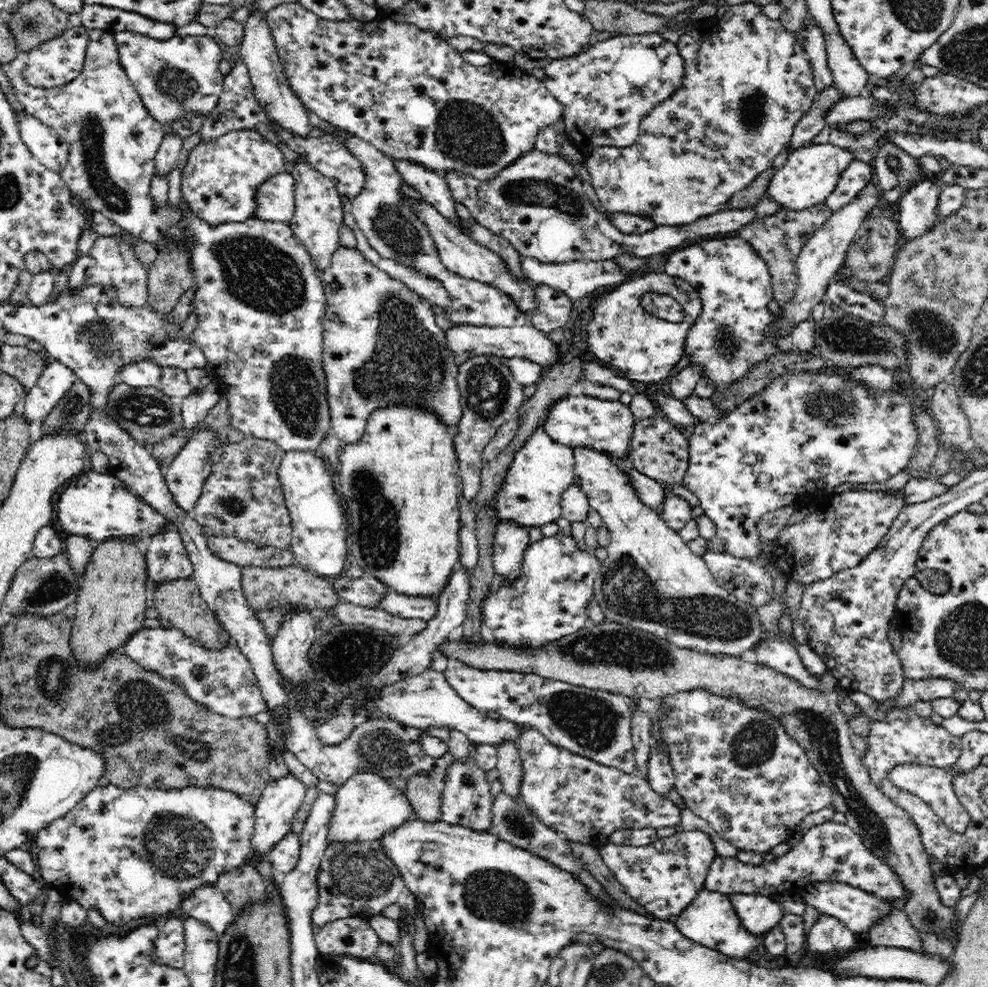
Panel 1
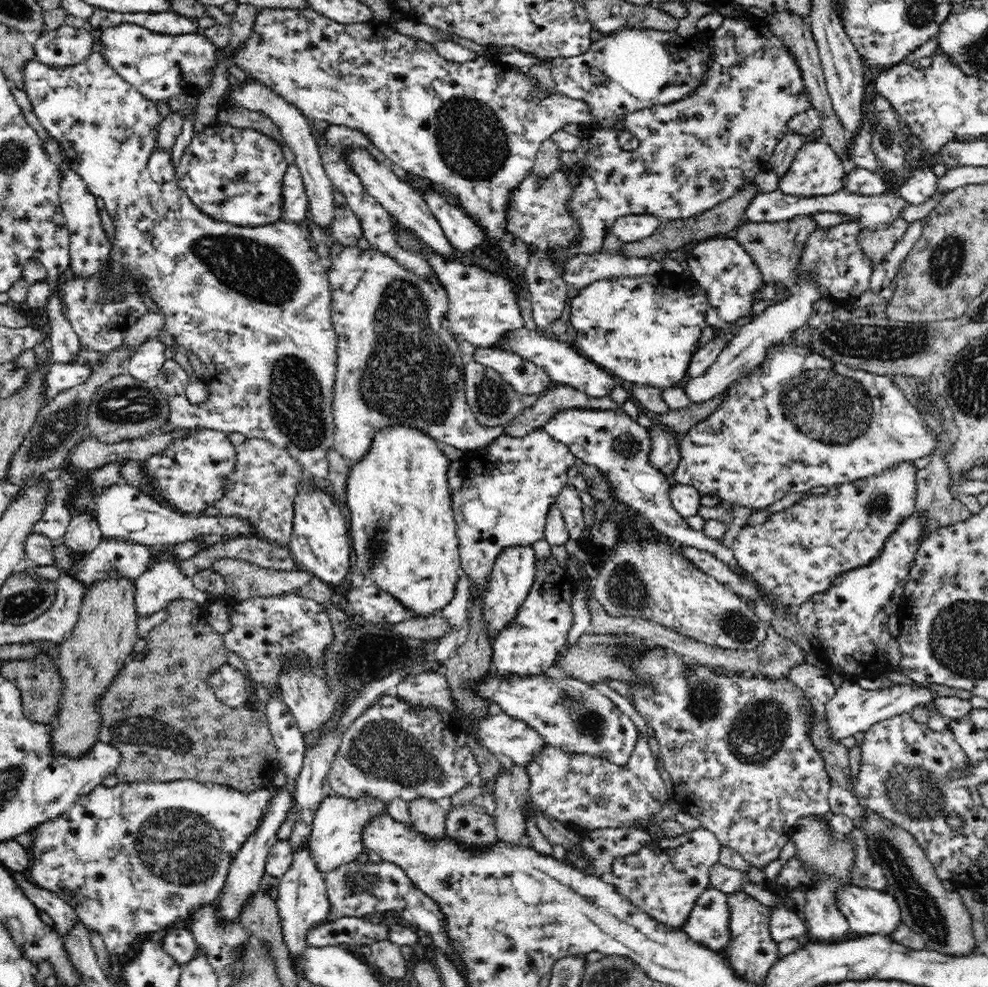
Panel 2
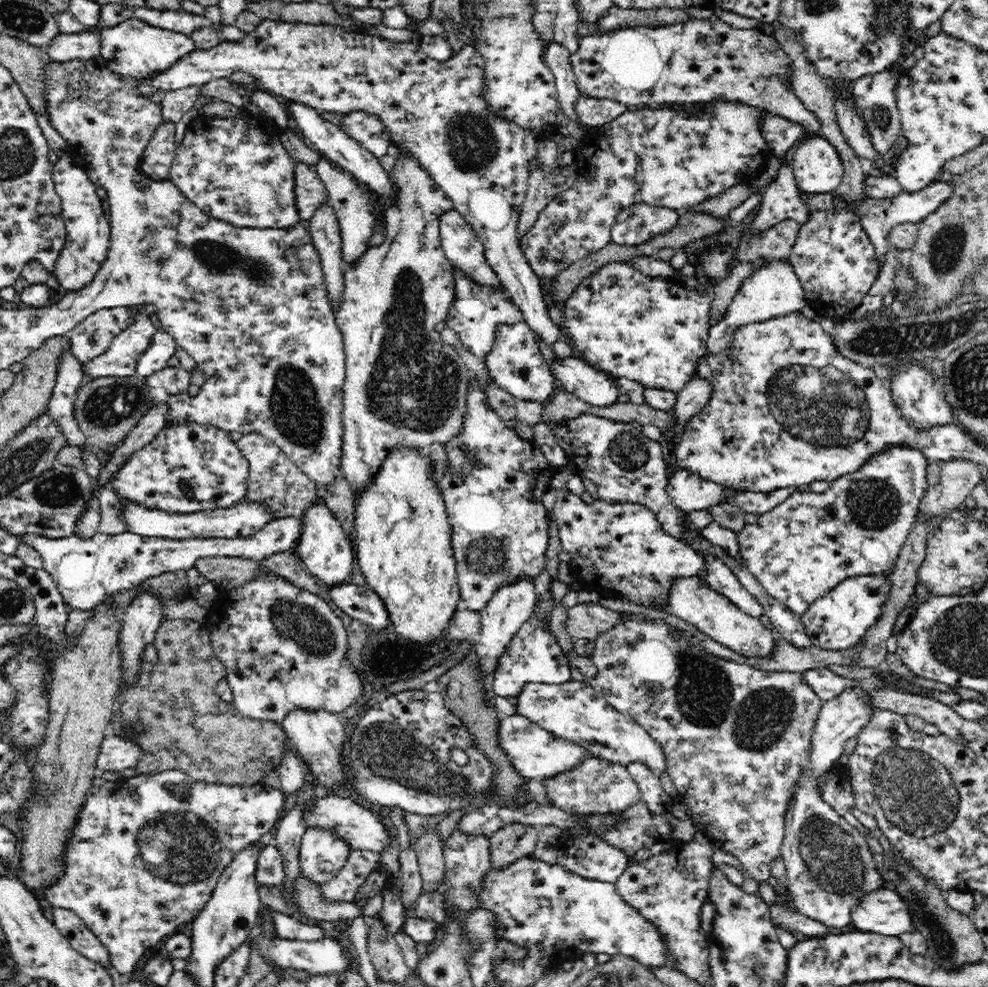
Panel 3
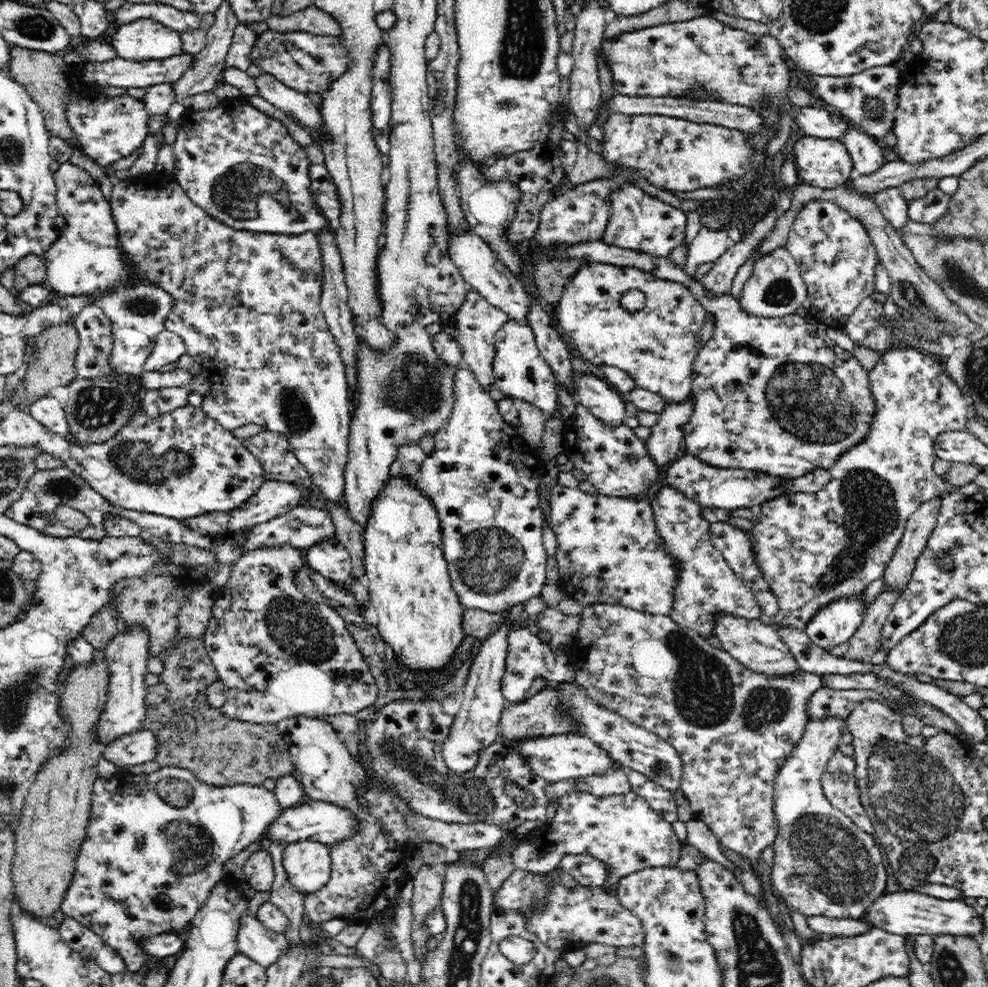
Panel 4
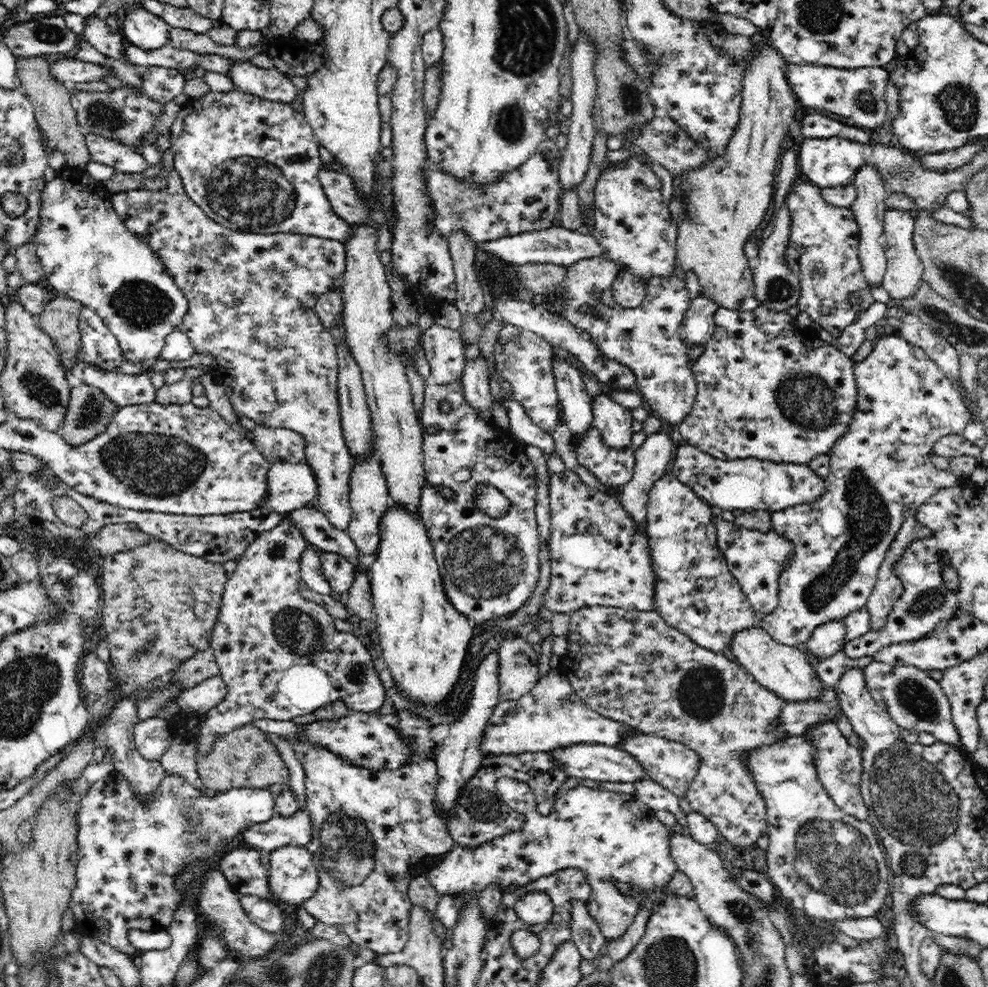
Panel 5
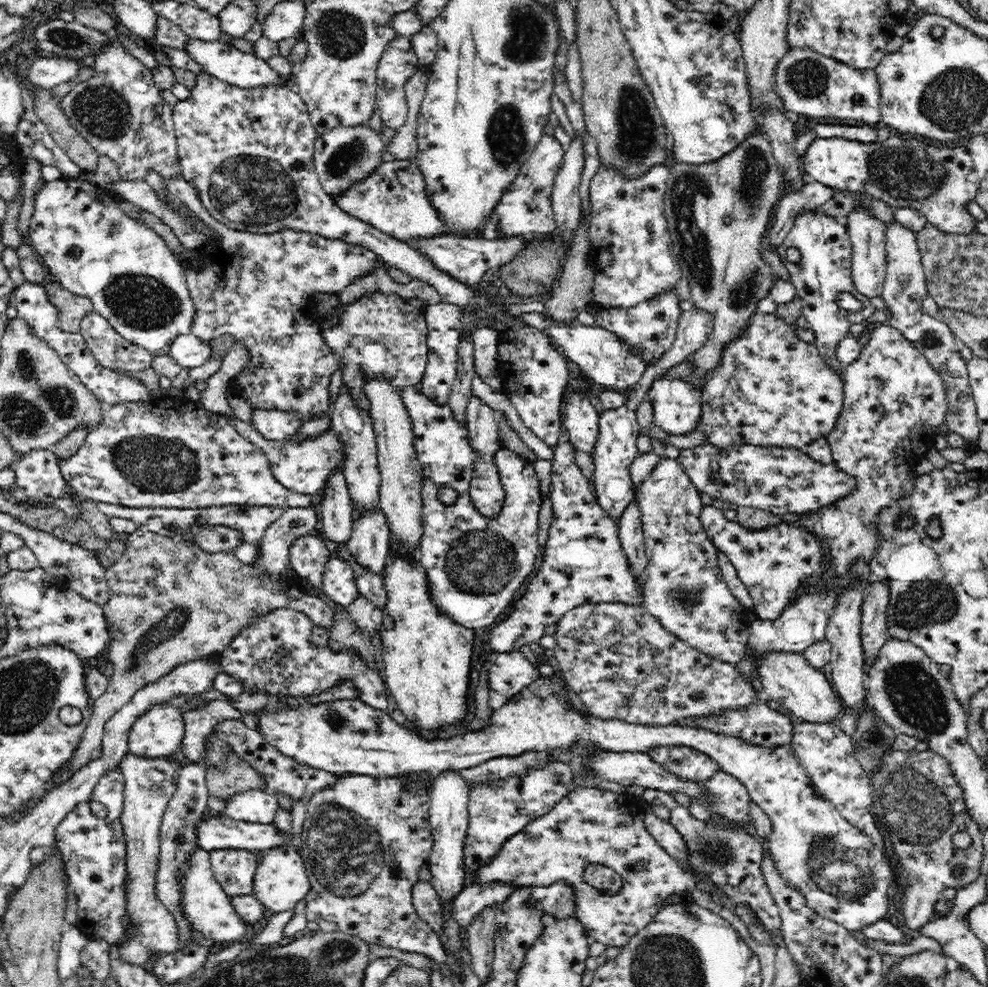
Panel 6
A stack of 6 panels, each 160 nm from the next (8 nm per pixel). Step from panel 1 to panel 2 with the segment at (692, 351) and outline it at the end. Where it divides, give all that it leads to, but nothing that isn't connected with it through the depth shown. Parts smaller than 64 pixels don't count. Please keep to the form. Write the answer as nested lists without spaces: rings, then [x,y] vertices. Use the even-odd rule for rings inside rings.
[[[735,238],[702,240],[693,246],[686,262],[689,266],[690,278],[707,292],[709,300],[707,325],[714,327],[717,336],[722,336],[722,332],[730,328],[736,327],[737,330],[738,327],[734,322],[738,318],[754,316],[752,311],[754,292],[764,286],[765,280],[762,279],[762,273],[754,259]]]

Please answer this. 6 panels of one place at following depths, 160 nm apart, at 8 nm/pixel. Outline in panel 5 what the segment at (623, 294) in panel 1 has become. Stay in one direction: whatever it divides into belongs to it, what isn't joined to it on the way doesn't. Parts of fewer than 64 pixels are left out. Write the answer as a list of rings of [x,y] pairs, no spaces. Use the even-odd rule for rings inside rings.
[[[604,256],[585,257],[567,267],[565,279],[558,290],[561,295],[561,300],[558,300],[562,305],[561,316],[590,332],[600,351],[608,357],[614,357],[628,365],[635,373],[636,384],[639,386],[640,395],[646,401],[647,409],[666,425],[677,429],[691,415],[699,391],[688,361],[689,348],[680,337],[680,326],[691,302],[690,293],[685,281],[676,275],[667,278],[654,277],[648,279],[647,295],[642,304],[636,305],[636,308],[622,308],[612,296],[612,282],[616,274],[617,266]]]

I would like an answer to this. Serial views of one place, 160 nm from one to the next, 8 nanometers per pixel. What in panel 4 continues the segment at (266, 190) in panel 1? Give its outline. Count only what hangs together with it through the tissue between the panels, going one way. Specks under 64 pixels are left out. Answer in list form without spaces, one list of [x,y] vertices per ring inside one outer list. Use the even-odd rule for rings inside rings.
[[[312,164],[311,180],[312,190],[315,190],[314,199],[318,201],[319,208],[330,223],[330,228],[338,228],[342,214],[342,199],[334,177],[325,165]]]

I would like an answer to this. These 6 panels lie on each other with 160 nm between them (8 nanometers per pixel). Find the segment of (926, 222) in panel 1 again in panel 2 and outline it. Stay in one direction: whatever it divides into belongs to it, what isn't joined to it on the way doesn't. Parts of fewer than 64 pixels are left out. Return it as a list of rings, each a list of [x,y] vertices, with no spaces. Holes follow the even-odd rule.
[[[916,168],[906,180],[906,184],[900,186],[899,195],[910,201],[912,206],[920,206],[934,196],[937,180],[936,176],[932,176],[930,168]]]

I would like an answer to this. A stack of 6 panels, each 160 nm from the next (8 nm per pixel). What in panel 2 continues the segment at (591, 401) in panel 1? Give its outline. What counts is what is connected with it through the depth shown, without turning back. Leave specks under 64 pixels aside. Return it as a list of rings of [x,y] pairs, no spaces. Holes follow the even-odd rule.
[[[564,410],[552,416],[543,430],[554,440],[564,444],[577,460],[598,467],[610,483],[612,497],[628,505],[628,508],[640,512],[664,538],[670,538],[686,547],[708,551],[712,556],[730,565],[738,575],[743,575],[744,570],[738,564],[731,548],[723,545],[718,539],[706,536],[703,531],[690,528],[686,519],[672,506],[669,497],[671,485],[668,483],[667,475],[654,469],[648,461],[648,454],[652,450],[648,430],[642,428],[624,410]]]

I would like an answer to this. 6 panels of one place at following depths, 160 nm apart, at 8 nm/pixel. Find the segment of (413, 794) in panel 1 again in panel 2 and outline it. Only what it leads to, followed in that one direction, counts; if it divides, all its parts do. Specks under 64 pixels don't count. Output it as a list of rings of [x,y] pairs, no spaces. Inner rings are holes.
[[[424,798],[409,804],[411,825],[429,842],[440,842],[445,835],[445,803]]]

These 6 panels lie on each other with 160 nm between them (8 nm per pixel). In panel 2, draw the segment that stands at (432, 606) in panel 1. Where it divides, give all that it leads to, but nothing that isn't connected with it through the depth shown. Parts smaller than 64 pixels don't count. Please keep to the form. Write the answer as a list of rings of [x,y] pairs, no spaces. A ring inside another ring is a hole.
[[[367,582],[360,588],[352,587],[347,592],[347,600],[356,614],[372,624],[386,622],[395,625],[411,616],[411,612],[405,610],[396,598],[388,594],[388,591],[382,591],[376,584]]]

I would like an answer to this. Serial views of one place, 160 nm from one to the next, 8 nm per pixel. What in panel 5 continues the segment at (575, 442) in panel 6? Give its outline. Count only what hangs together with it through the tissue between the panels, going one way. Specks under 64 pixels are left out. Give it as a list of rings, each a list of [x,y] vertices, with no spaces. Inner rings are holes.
[[[558,355],[554,356],[553,365],[562,420],[573,437],[586,438],[588,430],[593,427],[592,398],[576,368]]]

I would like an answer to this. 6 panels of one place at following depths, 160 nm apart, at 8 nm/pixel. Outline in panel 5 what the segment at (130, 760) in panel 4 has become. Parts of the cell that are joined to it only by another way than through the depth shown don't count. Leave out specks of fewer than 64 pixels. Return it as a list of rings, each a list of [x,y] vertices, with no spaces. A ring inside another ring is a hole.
[[[154,716],[140,721],[133,733],[137,751],[148,760],[159,761],[175,738],[170,726],[170,720]]]

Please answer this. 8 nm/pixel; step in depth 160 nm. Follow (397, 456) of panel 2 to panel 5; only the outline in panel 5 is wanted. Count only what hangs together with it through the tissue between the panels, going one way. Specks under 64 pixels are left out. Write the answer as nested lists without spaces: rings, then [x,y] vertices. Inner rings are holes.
[[[391,506],[382,522],[379,552],[370,561],[374,623],[380,646],[398,688],[422,704],[440,706],[458,682],[474,624],[445,598],[432,543],[421,516]]]

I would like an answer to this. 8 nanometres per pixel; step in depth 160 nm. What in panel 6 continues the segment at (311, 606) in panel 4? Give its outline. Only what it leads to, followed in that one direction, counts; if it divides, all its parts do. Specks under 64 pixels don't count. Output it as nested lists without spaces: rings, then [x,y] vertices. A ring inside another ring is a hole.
[[[312,506],[285,508],[283,514],[278,518],[265,532],[261,538],[262,550],[261,557],[257,560],[257,565],[267,568],[268,572],[274,572],[275,576],[286,575],[286,564],[289,564],[288,546],[292,544],[294,537],[308,535],[309,533],[318,533],[320,523],[318,521],[318,512]],[[280,609],[268,615],[258,627],[244,631],[234,643],[219,654],[224,666],[224,673],[237,674],[245,680],[245,692],[263,691],[268,695],[304,696],[316,694],[322,688],[328,688],[334,680],[340,680],[346,673],[355,676],[356,684],[362,689],[361,699],[374,708],[386,711],[388,690],[378,672],[369,669],[364,660],[353,664],[352,654],[356,651],[349,648],[342,652],[332,652],[326,647],[314,649],[308,645],[312,634],[312,623],[306,615],[292,609]],[[201,758],[198,762],[186,762],[185,766],[179,768],[178,788],[173,797],[168,801],[161,820],[160,866],[157,874],[156,889],[160,901],[162,901],[166,909],[168,909],[178,921],[180,931],[182,931],[183,941],[190,936],[191,930],[184,919],[178,915],[177,902],[181,893],[178,892],[177,880],[174,880],[174,877],[177,876],[177,872],[180,872],[181,864],[186,860],[188,854],[194,852],[197,848],[196,835],[193,834],[192,824],[196,824],[196,818],[200,816],[202,812],[209,809],[206,802],[208,802],[208,796],[211,794],[209,793],[206,774],[207,768],[204,766],[204,762]]]

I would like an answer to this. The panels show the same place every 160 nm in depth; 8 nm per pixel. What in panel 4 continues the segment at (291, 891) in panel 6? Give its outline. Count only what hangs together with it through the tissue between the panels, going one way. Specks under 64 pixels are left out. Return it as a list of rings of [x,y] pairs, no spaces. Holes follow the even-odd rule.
[[[312,839],[288,843],[281,858],[286,879],[298,895],[312,895],[329,882],[330,858],[325,844]]]

